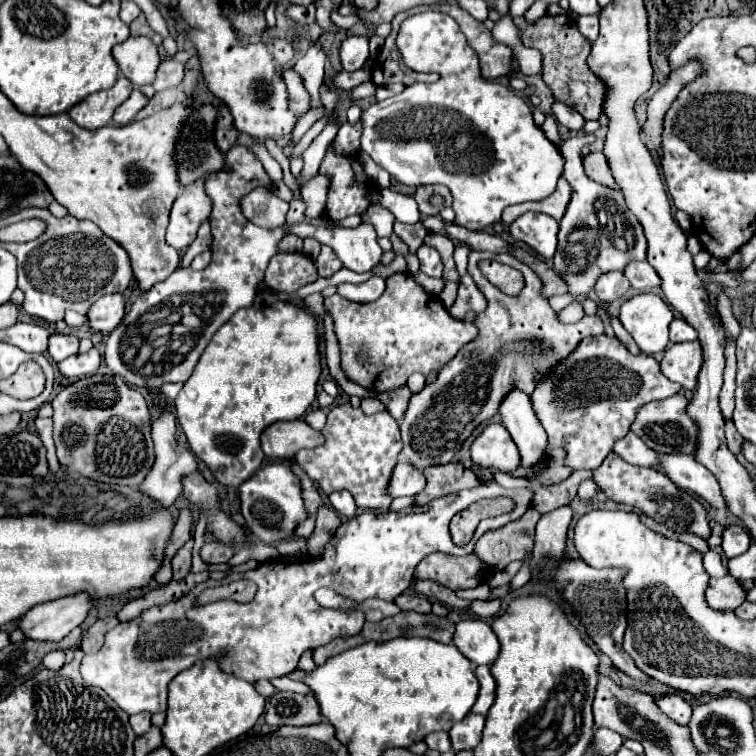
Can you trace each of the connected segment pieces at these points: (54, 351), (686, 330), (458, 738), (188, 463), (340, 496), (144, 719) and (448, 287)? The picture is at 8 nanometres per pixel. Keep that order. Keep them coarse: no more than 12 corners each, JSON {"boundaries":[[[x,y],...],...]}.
{"boundaries":[[[50,335],[48,353],[56,363],[78,353],[78,337]],[[684,319],[670,323],[670,341],[694,341],[696,329]],[[466,715],[450,729],[452,749],[474,749],[484,715]],[[160,409],[152,421],[156,461],[140,491],[170,507],[184,477],[198,469],[178,447],[176,417]],[[348,491],[328,497],[342,517],[354,517],[358,507]],[[150,713],[130,715],[136,735],[150,729]],[[444,281],[444,289],[438,295],[446,307],[454,303],[458,283]]]}

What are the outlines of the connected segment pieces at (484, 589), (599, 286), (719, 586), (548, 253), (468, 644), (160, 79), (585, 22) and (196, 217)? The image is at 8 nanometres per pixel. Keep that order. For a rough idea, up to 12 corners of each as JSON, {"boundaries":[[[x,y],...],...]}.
{"boundaries":[[[486,581],[476,587],[456,591],[460,599],[486,599],[490,585]],[[622,271],[600,275],[594,291],[600,301],[622,297],[630,283]],[[710,579],[706,601],[712,609],[734,611],[746,599],[740,581]],[[524,213],[510,235],[544,259],[556,251],[558,221]],[[482,619],[456,623],[452,643],[474,665],[500,651]],[[160,63],[152,87],[156,91],[178,85],[184,63]],[[578,17],[580,33],[592,43],[598,37],[598,17]],[[204,179],[174,201],[166,243],[186,251],[212,205]]]}

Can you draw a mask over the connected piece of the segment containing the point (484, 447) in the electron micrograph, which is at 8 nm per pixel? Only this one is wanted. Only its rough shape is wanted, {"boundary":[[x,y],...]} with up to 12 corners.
{"boundary":[[488,423],[470,445],[480,467],[514,473],[520,455],[500,423]]}

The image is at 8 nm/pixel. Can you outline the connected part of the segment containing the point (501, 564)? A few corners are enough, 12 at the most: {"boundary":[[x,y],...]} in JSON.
{"boundary":[[530,507],[518,521],[488,531],[474,555],[504,569],[534,545],[540,513]]}

